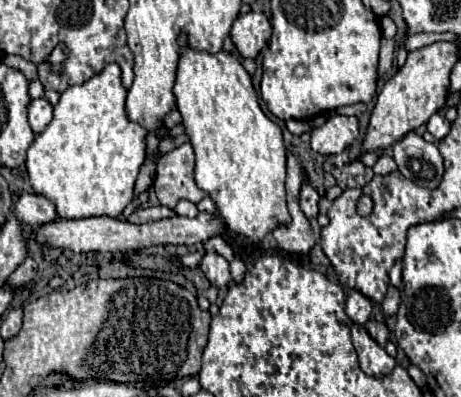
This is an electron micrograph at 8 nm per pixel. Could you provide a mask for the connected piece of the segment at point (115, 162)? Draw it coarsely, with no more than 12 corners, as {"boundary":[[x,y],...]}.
{"boundary":[[118,64],[70,86],[28,148],[66,220],[118,218],[146,160]]}

